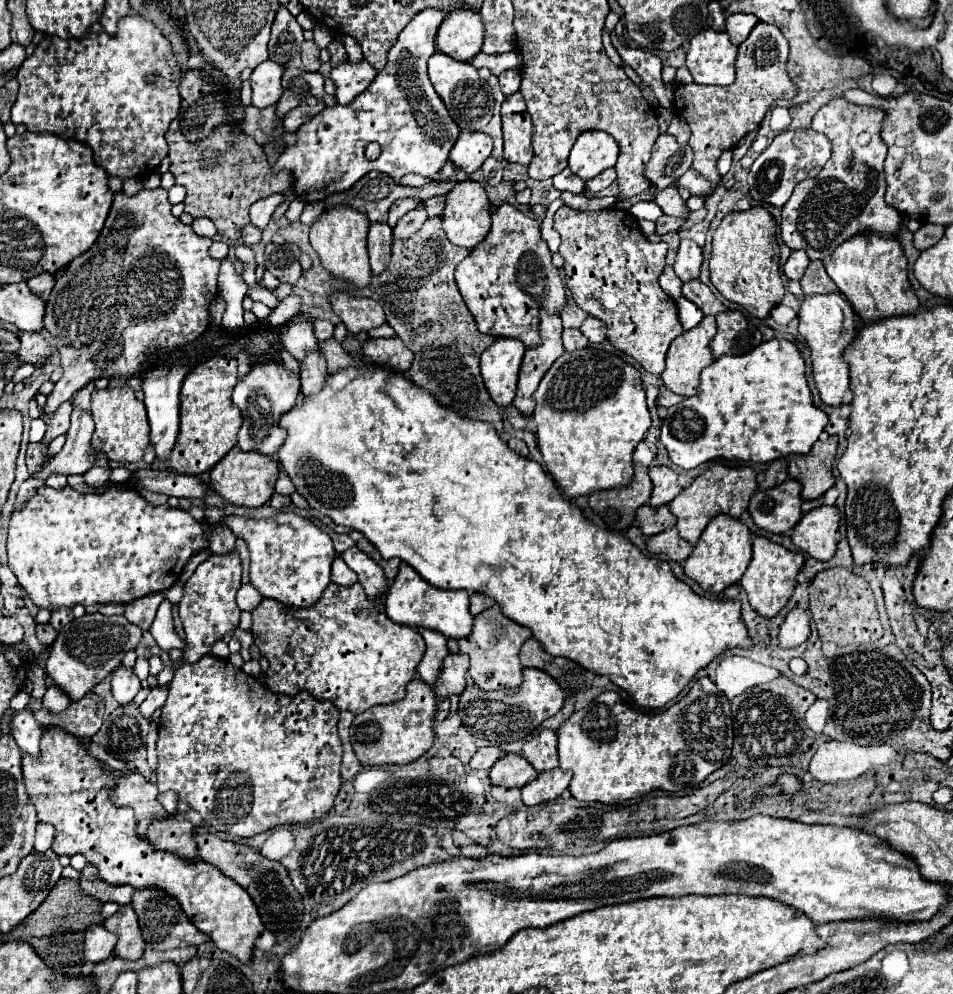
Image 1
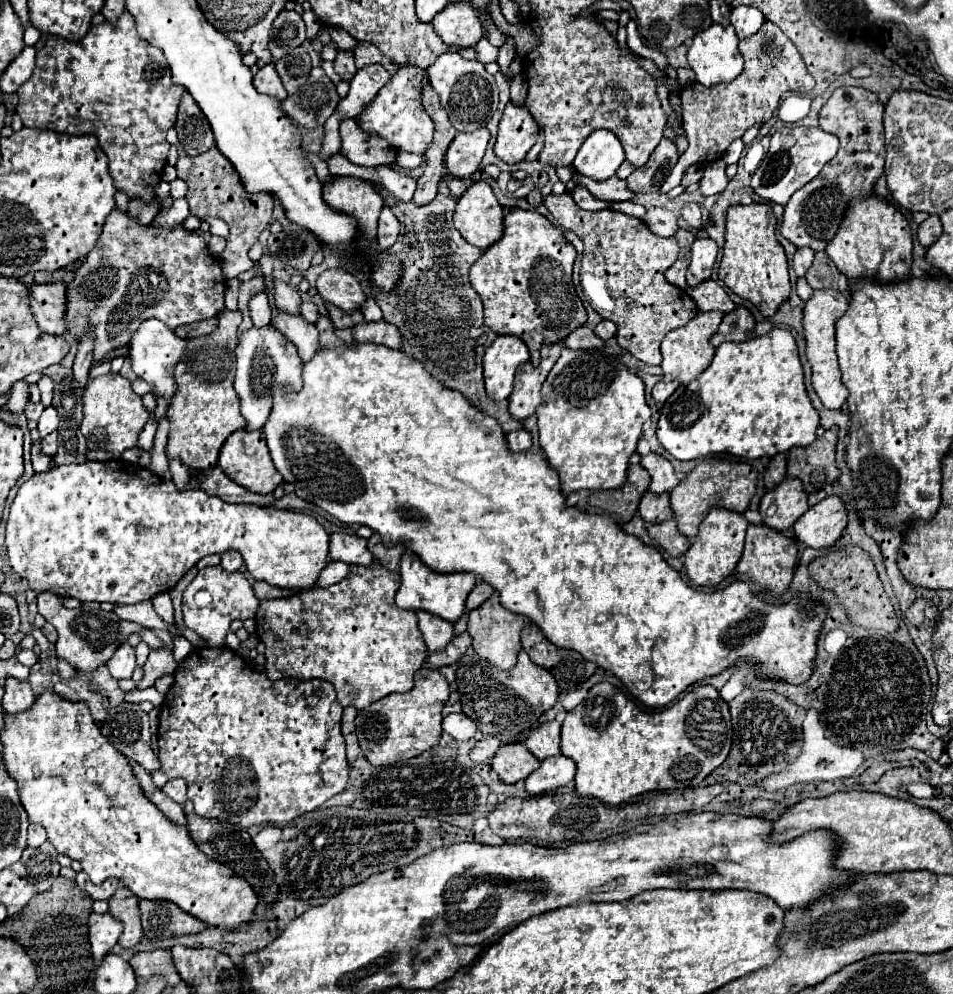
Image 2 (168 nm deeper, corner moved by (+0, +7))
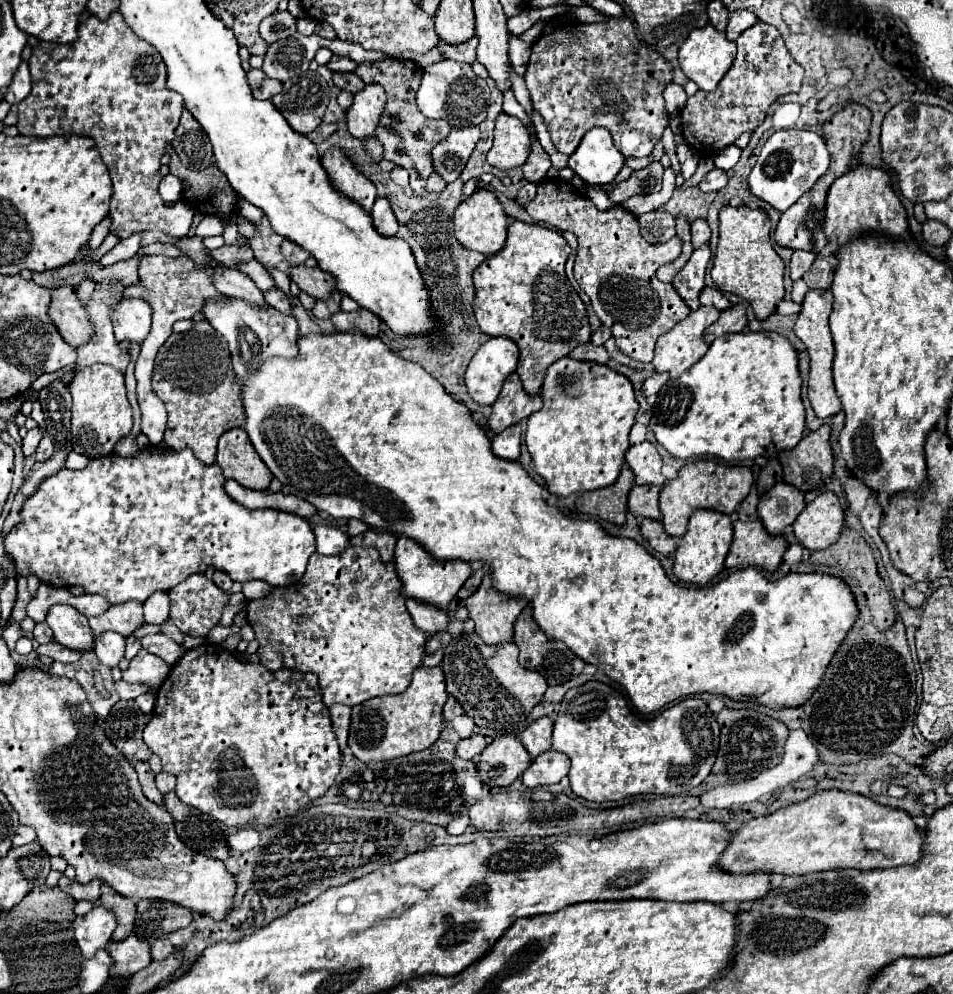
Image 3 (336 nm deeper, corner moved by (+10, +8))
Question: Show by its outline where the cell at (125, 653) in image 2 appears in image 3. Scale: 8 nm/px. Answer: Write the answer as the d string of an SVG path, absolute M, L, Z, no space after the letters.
M107 630L95 638L95 652L105 666L115 668L125 654L125 638L117 632Z

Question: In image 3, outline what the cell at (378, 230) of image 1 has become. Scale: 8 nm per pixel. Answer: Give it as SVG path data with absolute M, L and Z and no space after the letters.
M381 196L375 200L375 204L371 208L371 216L373 216L373 224L375 224L379 234L383 234L383 236L395 236L397 234L399 224L397 224L397 218L395 218L387 198Z

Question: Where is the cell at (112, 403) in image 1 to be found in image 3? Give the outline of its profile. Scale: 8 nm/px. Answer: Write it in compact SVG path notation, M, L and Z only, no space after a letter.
M91 364L79 370L71 384L69 392L73 398L71 406L71 446L73 452L79 452L89 458L99 458L111 454L115 442L131 432L133 426L133 412L131 404L125 396L125 376L113 366L105 364Z

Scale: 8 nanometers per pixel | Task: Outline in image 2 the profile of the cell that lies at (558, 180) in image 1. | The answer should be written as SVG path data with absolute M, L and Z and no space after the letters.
M573 171L571 179L579 187L585 187L597 199L605 199L605 201L629 201L629 199L633 199L633 193L627 189L625 181L621 181L619 177L611 177L609 181L589 181L589 179L581 177L577 171Z

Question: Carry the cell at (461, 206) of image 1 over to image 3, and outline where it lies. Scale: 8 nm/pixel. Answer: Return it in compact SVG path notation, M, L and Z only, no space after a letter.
M477 190L469 200L461 202L459 208L455 210L455 238L459 240L461 246L469 250L477 250L485 256L493 256L499 250L503 250L505 240L507 240L507 214L497 200L497 196L489 190Z

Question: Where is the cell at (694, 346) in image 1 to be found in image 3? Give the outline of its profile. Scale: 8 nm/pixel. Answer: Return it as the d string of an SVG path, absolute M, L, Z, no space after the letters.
M701 306L691 312L685 320L681 320L675 328L665 332L657 340L657 350L653 358L653 366L657 372L669 372L671 378L679 378L685 370L689 370L709 346L703 340L703 332L719 318L719 310L711 306Z

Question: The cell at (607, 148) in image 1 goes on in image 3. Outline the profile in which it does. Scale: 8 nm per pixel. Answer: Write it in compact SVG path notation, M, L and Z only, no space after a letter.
M605 128L589 130L567 162L567 166L591 186L611 184L623 164L625 156L615 148L611 132Z

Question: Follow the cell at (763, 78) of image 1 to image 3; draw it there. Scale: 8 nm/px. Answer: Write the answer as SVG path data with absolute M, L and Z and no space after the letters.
M757 22L737 38L737 56L729 72L719 82L717 90L699 90L691 96L681 110L683 138L701 156L715 154L743 134L753 132L767 116L769 106L783 94L799 92L803 80L803 68L791 58L785 42L775 26Z

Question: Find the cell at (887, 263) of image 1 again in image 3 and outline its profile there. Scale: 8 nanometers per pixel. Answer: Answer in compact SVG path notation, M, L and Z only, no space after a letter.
M859 164L849 170L841 178L837 178L827 194L825 204L825 234L829 242L837 242L839 246L847 244L847 240L859 236L859 232L883 232L883 236L905 238L907 232L907 214L905 208L891 186L889 172Z

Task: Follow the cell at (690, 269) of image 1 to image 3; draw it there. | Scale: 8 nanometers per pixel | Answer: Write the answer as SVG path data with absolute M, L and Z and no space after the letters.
M703 244L701 248L695 248L689 262L673 278L675 290L691 310L697 310L701 306L699 292L705 288L705 270L709 264L709 256L711 254L707 244Z

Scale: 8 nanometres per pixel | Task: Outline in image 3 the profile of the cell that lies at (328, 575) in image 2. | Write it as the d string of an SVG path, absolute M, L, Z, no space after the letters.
M247 582L247 584L243 584L241 592L245 594L247 600L253 600L253 598L263 598L265 594L269 594L271 586L267 586L265 582Z

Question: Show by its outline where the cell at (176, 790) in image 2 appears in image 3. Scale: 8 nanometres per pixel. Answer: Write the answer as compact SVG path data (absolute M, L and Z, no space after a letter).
M159 772L157 778L155 778L155 784L157 784L161 794L167 794L167 792L171 792L175 788L175 776L167 774L167 772Z

